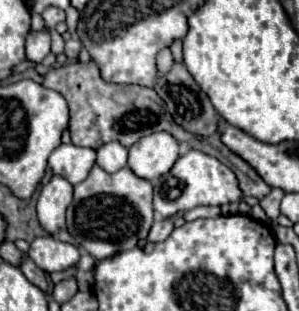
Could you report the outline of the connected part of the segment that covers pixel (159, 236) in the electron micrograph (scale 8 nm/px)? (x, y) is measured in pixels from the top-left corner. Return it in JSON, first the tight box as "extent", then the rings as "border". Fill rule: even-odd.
{"extent":[147,218,173,244],"border":[[[157,218],[157,222],[153,224],[153,228],[151,228],[149,236],[147,236],[147,242],[153,242],[153,244],[161,242],[161,240],[165,240],[171,234],[171,230],[173,230],[173,222],[171,220]]]}

